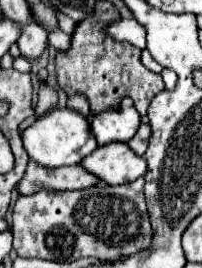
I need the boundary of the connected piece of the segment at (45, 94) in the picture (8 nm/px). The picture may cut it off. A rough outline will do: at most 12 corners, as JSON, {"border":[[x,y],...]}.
{"border":[[41,85],[35,115],[41,117],[57,103],[57,93]]}

